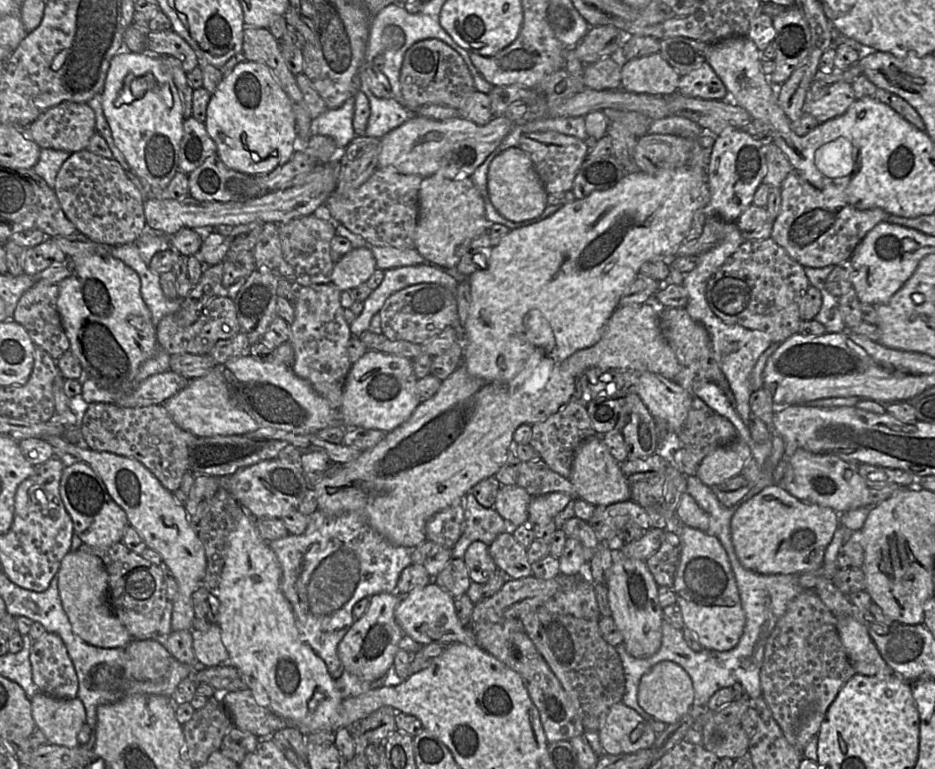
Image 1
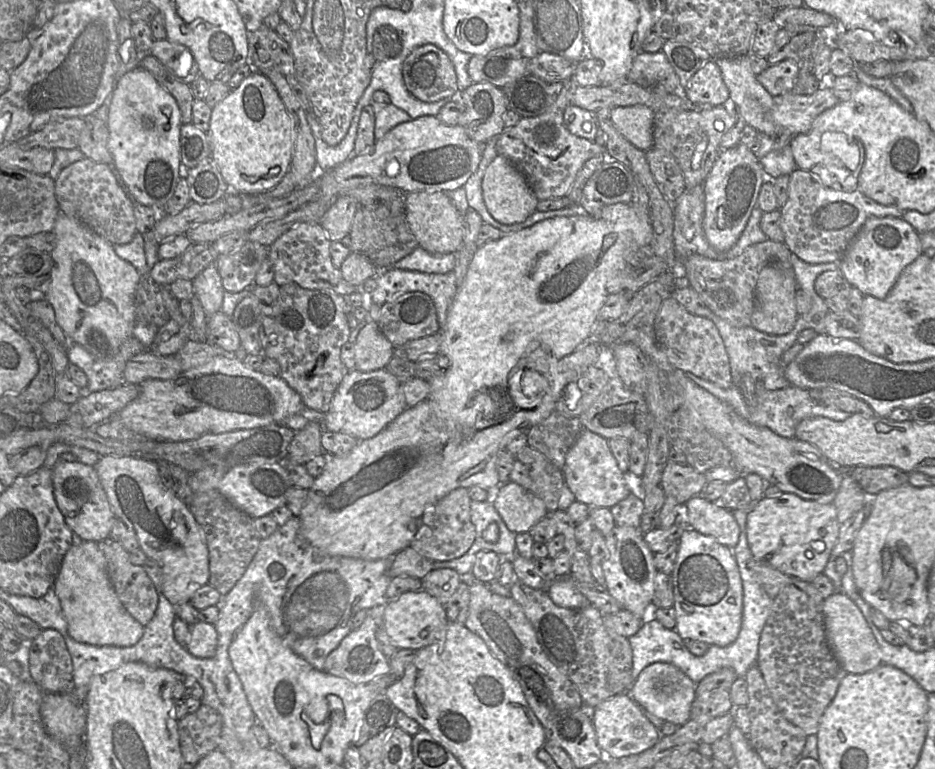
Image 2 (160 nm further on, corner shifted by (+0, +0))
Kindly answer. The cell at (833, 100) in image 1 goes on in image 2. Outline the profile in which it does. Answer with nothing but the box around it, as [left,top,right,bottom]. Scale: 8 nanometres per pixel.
[772,85,839,135]

